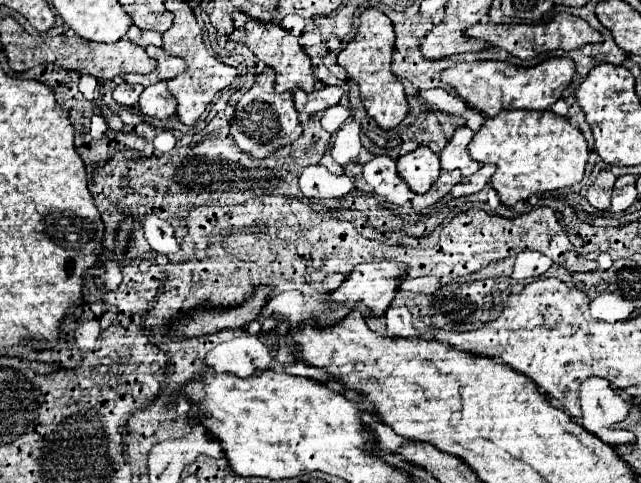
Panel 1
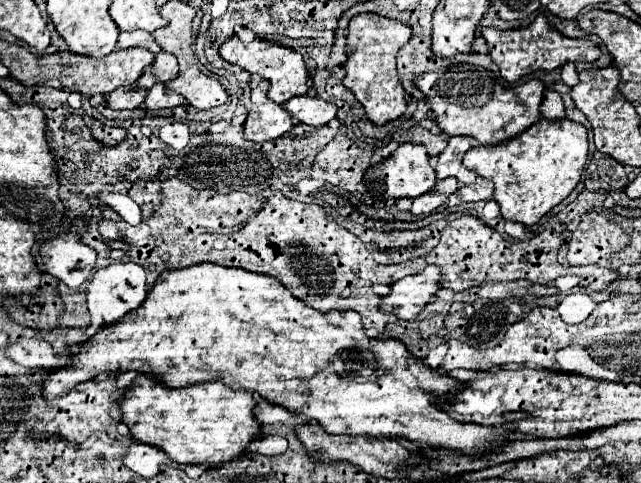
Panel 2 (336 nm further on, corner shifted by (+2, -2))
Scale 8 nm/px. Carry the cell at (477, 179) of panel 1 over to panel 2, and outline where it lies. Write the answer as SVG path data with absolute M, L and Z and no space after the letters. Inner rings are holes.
M477 178L473 184L469 186L461 186L457 188L451 196L449 196L449 206L457 206L461 202L477 202L477 200L491 200L493 196L493 184L485 178Z

